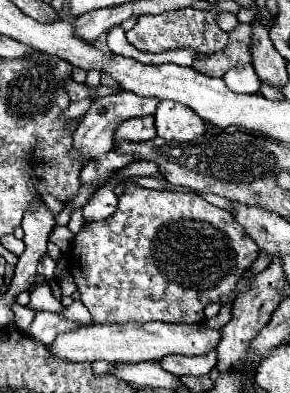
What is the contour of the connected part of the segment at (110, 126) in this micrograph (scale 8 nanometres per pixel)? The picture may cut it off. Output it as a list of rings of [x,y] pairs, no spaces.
[[[121,90],[119,94],[111,94],[111,96],[105,96],[105,98],[97,98],[91,108],[87,110],[87,114],[83,116],[81,124],[77,126],[77,130],[73,132],[73,150],[71,154],[81,154],[85,162],[91,162],[91,160],[97,160],[101,156],[105,156],[111,148],[113,148],[113,134],[117,130],[117,126],[129,118],[137,118],[137,116],[147,116],[147,114],[153,114],[155,106],[157,106],[159,100],[155,98],[143,98],[143,96],[137,96],[137,94],[129,94],[125,90]]]

